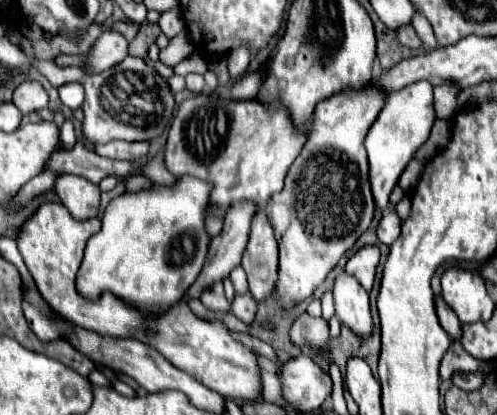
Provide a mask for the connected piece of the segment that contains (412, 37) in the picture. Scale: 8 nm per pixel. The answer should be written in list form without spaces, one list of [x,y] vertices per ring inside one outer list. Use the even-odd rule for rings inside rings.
[[[409,25],[409,27],[401,27],[401,31],[397,31],[397,39],[403,43],[403,45],[407,45],[407,47],[421,47],[421,41],[419,41],[419,37],[415,35],[415,31],[413,31],[413,27]]]

